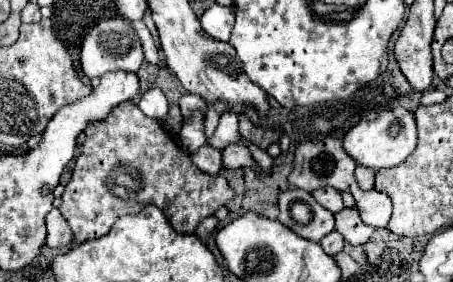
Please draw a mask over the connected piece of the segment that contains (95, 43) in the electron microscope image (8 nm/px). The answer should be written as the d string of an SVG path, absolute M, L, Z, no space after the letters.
M110 18L110 20L98 22L98 26L94 26L94 30L86 34L82 42L82 50L80 50L80 62L88 78L104 76L106 72L114 72L114 70L126 70L136 74L140 66L144 64L144 52L130 22L122 18Z

